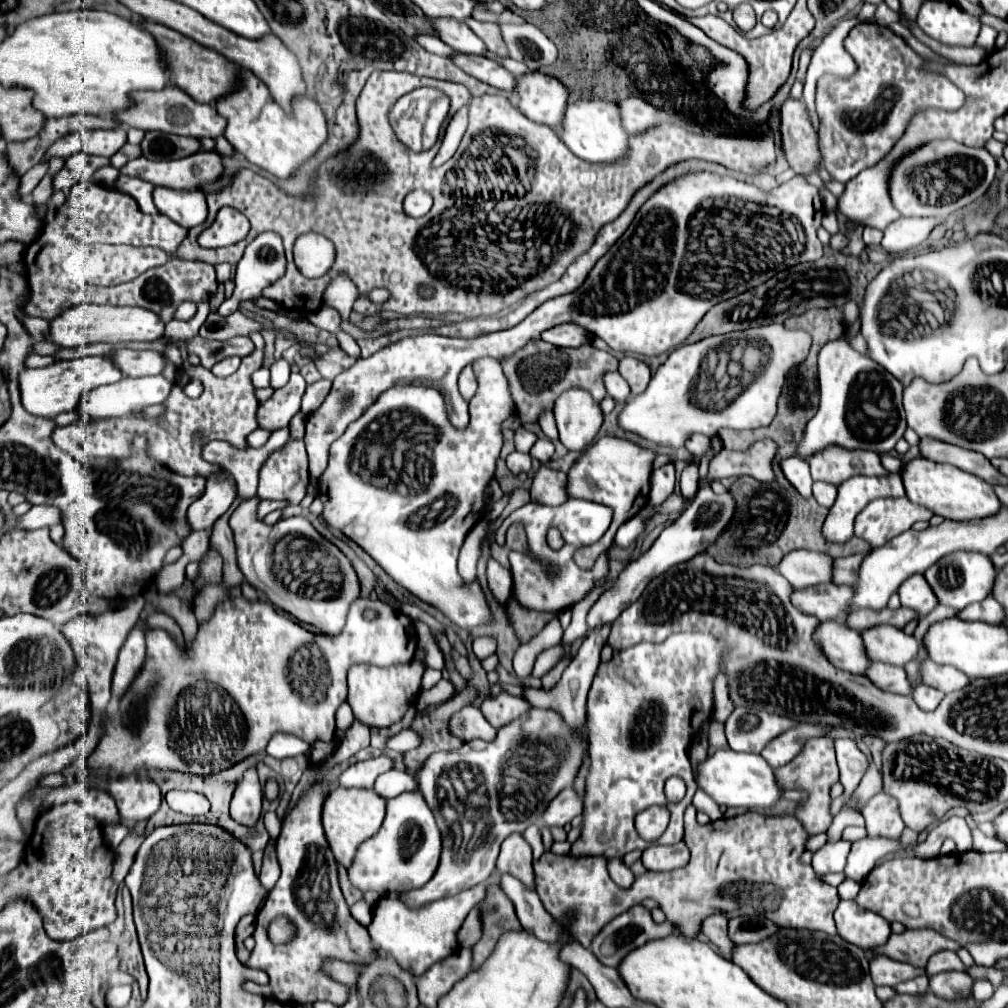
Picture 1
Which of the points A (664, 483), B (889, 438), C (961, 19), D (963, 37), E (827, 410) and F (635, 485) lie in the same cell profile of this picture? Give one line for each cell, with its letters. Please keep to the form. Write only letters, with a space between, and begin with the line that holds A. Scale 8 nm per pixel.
A
B E
C D
F

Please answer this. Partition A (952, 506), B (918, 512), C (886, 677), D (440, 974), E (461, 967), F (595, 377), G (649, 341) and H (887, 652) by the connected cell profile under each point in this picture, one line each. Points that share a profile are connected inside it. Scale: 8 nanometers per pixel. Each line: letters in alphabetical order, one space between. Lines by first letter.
A
B
C
D E
F
G
H

